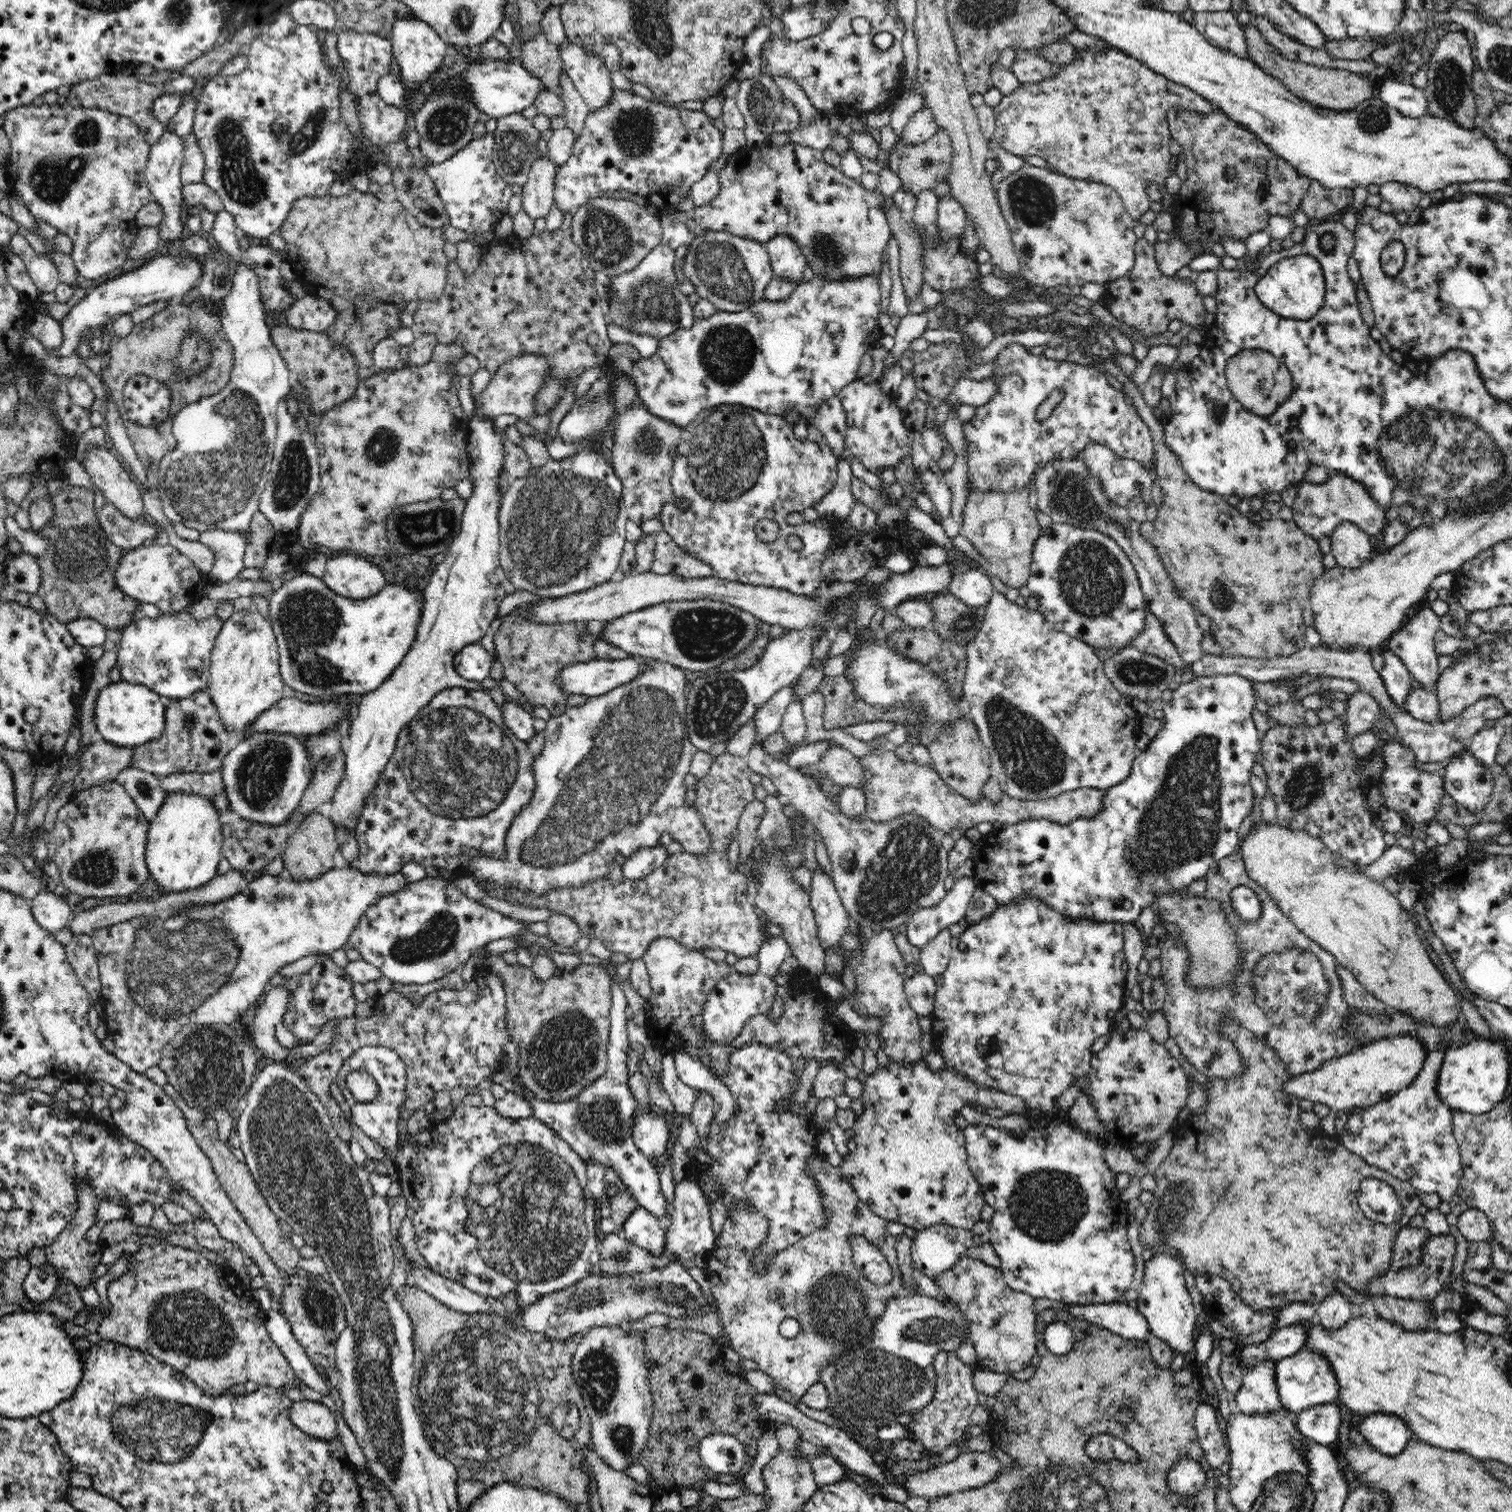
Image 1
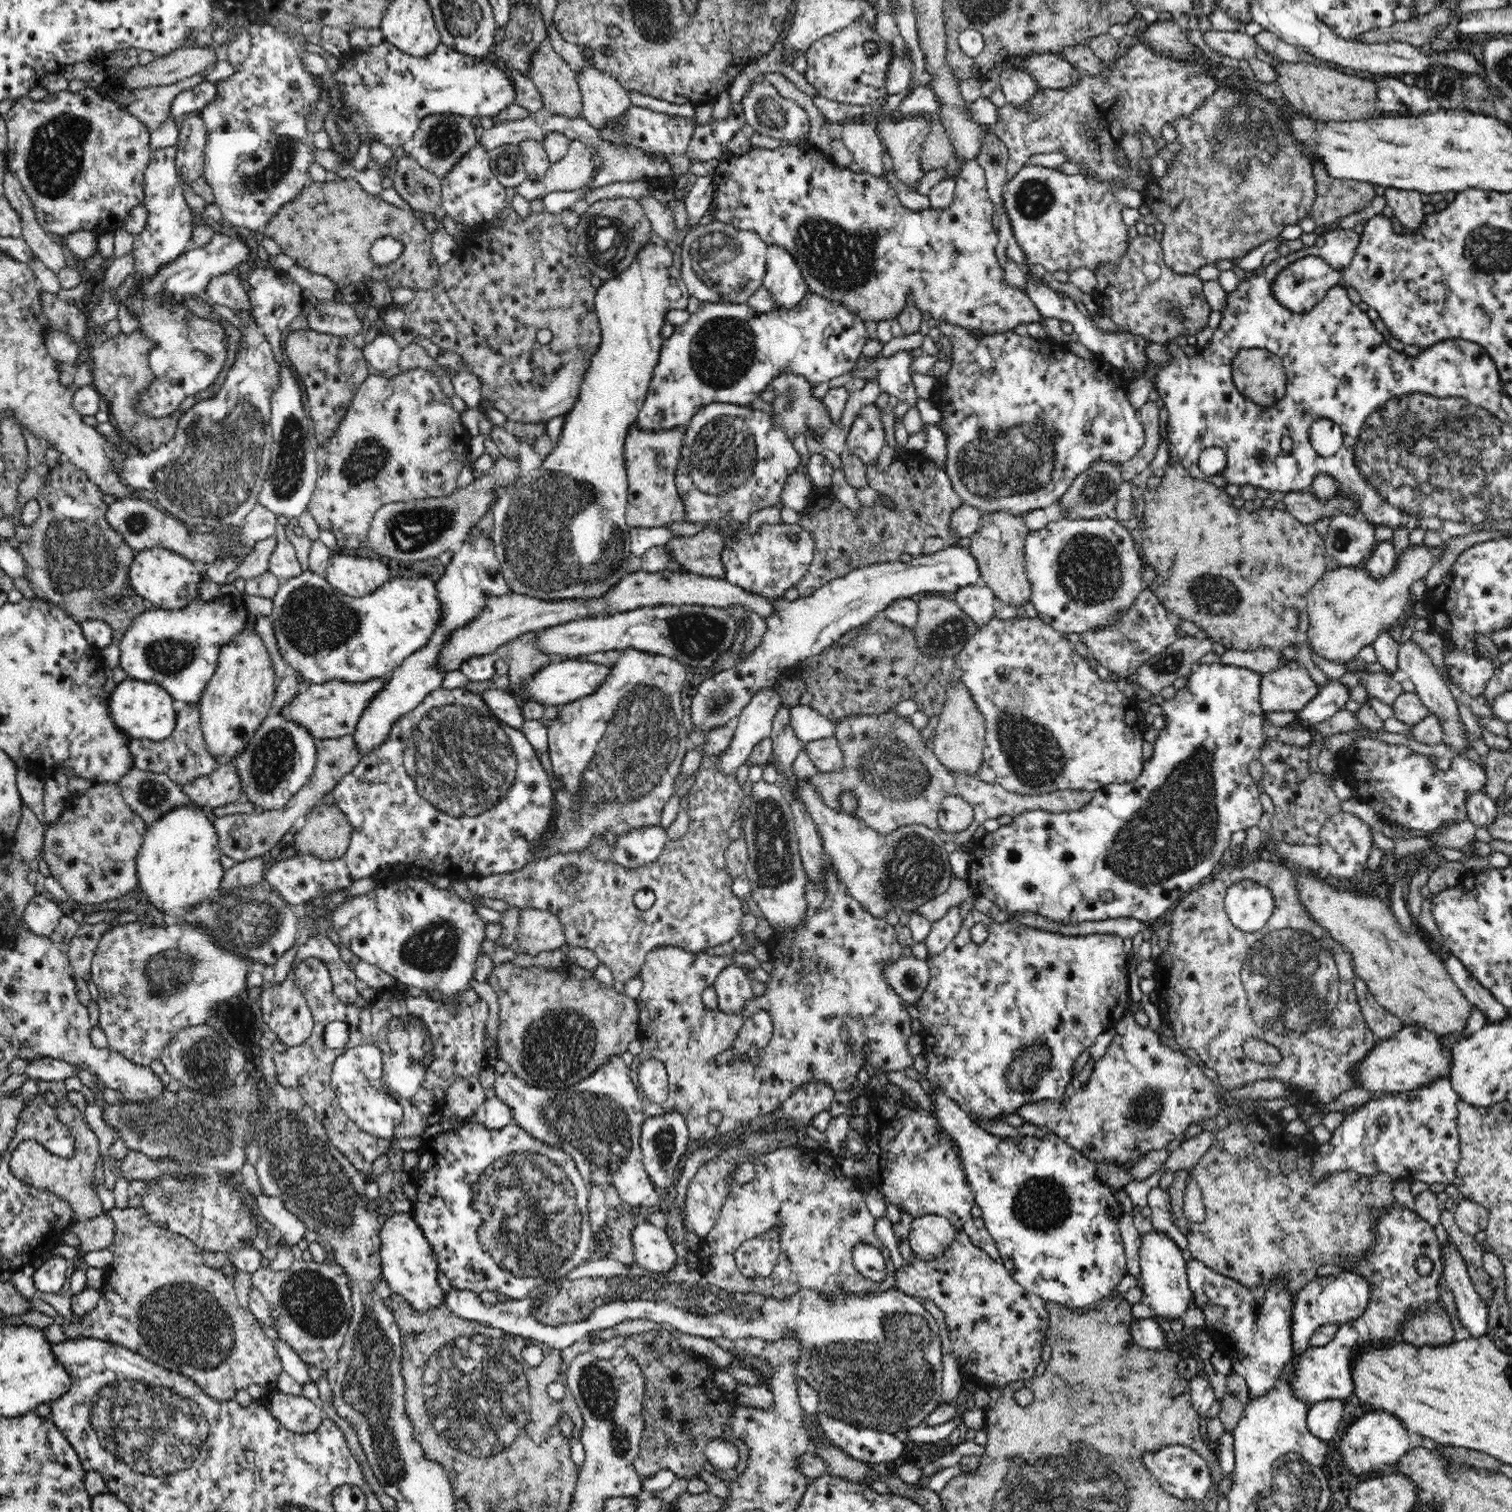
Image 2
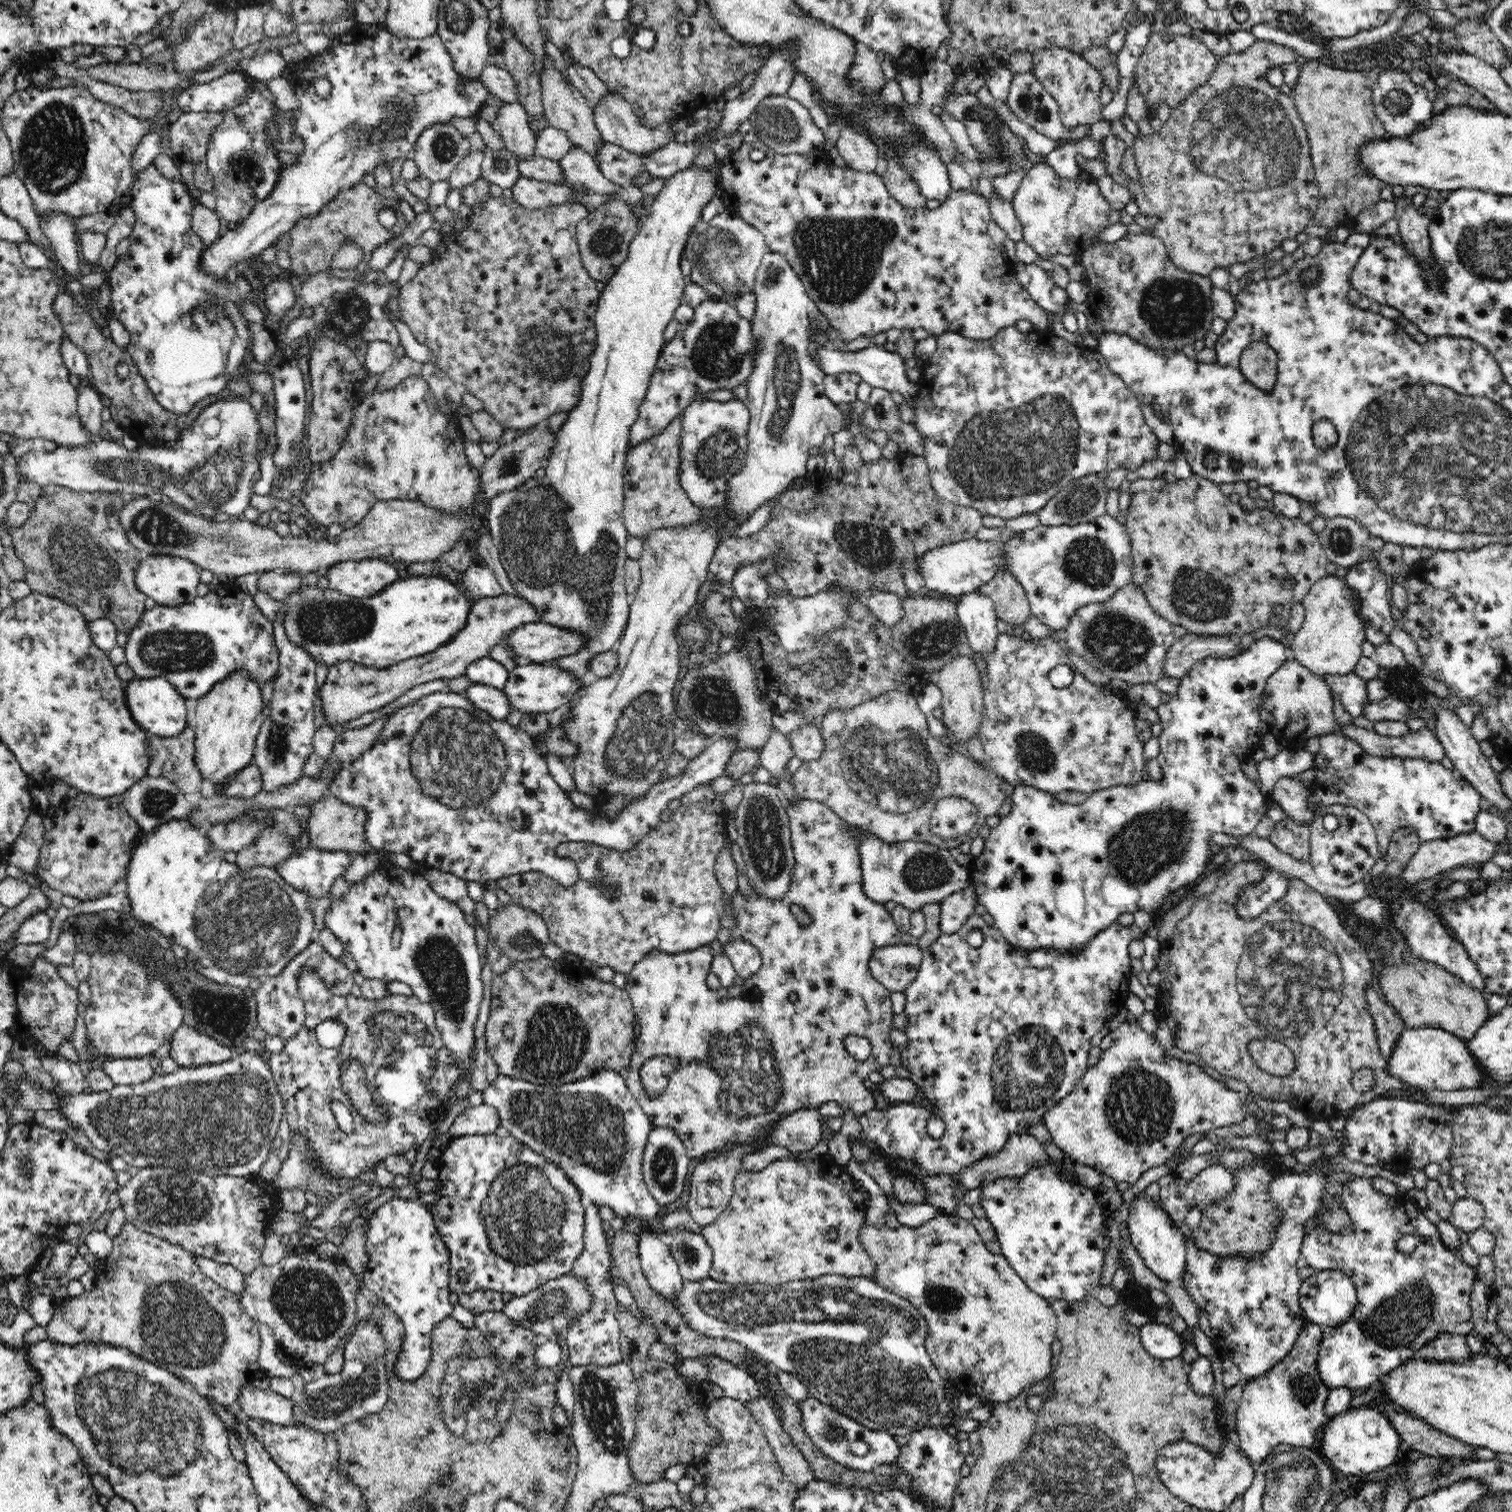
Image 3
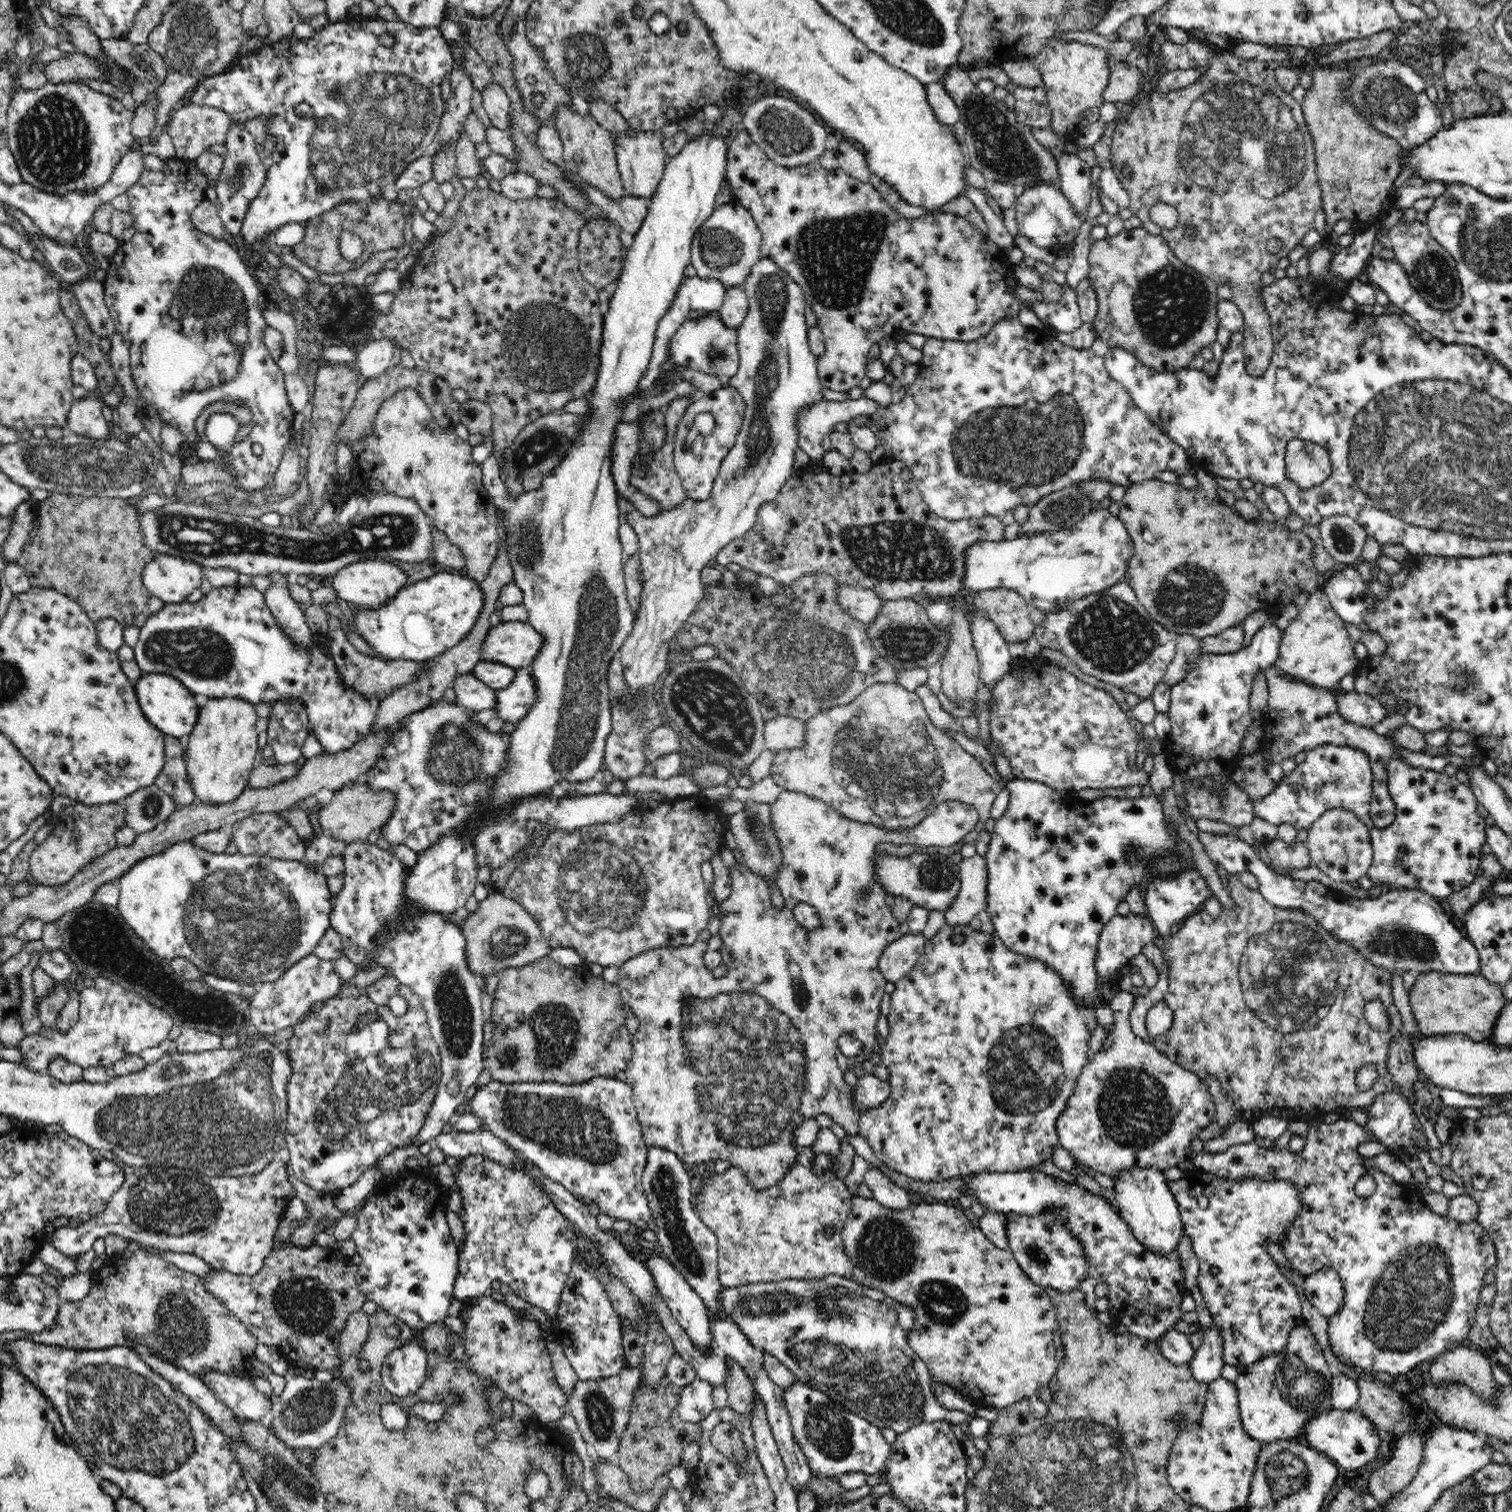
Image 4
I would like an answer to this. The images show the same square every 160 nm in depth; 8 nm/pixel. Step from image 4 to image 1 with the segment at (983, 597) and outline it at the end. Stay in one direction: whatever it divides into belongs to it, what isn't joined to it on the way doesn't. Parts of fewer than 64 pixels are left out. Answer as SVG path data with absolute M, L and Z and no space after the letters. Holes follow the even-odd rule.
M1028 486L1009 494L1006 491L969 492L964 508L964 524L960 528L960 535L968 539L971 547L996 566L996 577L1017 590L1028 584L1035 541L1041 534L1038 510L1034 510L1028 501L1031 488Z

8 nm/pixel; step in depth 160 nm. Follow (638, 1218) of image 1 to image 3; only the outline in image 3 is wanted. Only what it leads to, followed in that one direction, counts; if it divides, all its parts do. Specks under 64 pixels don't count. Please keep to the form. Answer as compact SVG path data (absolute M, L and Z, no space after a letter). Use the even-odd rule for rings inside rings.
M650 1228L641 1231L638 1246L641 1268L650 1286L666 1302L673 1304L673 1296L681 1291L685 1280L676 1259L670 1255L670 1245L663 1235Z

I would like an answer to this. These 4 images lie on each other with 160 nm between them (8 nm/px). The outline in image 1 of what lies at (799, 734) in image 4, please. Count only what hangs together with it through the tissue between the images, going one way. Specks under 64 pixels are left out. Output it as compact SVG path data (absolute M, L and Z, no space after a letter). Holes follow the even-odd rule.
M834 745L827 750L825 756L815 765L817 772L824 772L834 783L846 787L862 789L862 776L864 769L850 751L840 745Z

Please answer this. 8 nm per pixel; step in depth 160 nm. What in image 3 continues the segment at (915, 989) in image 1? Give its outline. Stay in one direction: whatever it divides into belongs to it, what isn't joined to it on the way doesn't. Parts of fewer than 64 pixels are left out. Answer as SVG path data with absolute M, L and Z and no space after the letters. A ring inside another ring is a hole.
M894 944L876 949L869 960L873 978L894 993L903 992L918 974L922 950L918 945Z

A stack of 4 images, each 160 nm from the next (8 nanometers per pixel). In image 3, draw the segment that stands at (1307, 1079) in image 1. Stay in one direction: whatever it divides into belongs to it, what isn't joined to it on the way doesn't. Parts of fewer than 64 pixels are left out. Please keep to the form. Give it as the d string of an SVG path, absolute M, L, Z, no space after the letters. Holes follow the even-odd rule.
M1129 1019L1122 1022L1115 1032L1111 1033L1112 1042L1108 1050L1104 1050L1100 1060L1093 1068L1088 1068L1084 1076L1078 1080L1078 1084L1063 1099L1060 1099L1049 1111L1044 1114L1043 1125L1048 1129L1051 1140L1060 1150L1063 1150L1076 1163L1082 1163L1088 1166L1096 1167L1100 1172L1107 1174L1115 1182L1135 1183L1146 1170L1164 1164L1168 1158L1175 1155L1175 1150L1184 1142L1184 1140L1194 1134L1207 1133L1213 1129L1230 1126L1232 1124L1242 1123L1243 1113L1240 1104L1239 1092L1226 1087L1226 1084L1210 1077L1192 1062L1183 1062L1170 1056L1170 1052L1151 1034L1146 1033L1141 1027L1138 1020ZM1438 1028L1407 1029L1396 1041L1388 1058L1390 1073L1411 1088L1421 1090L1464 1090L1479 1088L1488 1082L1486 1069L1478 1065L1465 1040Z

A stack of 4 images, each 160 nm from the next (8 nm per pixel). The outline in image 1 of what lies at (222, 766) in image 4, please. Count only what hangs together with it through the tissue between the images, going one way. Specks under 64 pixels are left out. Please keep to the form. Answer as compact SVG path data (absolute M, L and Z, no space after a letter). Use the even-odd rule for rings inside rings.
M237 609L224 620L221 631L214 641L211 654L210 678L207 684L210 700L218 711L219 722L228 732L245 732L261 712L267 711L282 699L285 680L279 669L279 649L272 629L270 616L264 617L256 609Z

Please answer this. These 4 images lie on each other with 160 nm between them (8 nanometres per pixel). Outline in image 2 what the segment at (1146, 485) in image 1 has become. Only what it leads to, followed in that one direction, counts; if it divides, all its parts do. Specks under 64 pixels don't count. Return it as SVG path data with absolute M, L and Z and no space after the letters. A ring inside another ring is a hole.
M1094 462L1087 471L1079 474L1072 484L1067 488L1067 491L1062 495L1062 498L1057 503L1062 503L1063 510L1067 510L1069 514L1066 519L1096 519L1114 513L1116 509L1116 492L1122 484L1122 473L1120 473L1120 463Z

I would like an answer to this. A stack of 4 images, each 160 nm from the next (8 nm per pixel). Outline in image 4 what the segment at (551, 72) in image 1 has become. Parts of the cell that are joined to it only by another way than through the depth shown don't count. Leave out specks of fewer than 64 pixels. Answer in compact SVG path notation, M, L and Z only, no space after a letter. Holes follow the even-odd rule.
M558 106L553 122L564 147L560 166L566 171L578 174L588 185L600 189L612 200L624 197L625 188L617 166L616 145L613 143L612 134L603 129L594 117L588 114L582 116L574 107Z

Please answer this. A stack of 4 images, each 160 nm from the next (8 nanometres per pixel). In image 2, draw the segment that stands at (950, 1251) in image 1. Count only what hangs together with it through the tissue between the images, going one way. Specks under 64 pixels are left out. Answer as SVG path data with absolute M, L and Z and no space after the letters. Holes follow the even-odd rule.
M926 1214L912 1220L907 1240L913 1254L927 1260L938 1256L954 1240L955 1233L955 1225L947 1218Z

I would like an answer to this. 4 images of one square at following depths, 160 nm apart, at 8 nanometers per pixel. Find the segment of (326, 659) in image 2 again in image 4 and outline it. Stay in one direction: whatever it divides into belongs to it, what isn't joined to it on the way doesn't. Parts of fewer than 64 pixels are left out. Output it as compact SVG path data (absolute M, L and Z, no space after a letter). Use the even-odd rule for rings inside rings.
M440 571L430 578L418 580L414 584L409 584L406 588L402 588L397 595L394 595L392 599L388 600L385 605L378 607L377 610L356 606L356 609L352 611L354 621L350 621L347 617L340 618L341 629L345 633L360 634L381 659L426 662L438 657L446 650L450 650L456 644L460 644L461 640L469 634L482 610L483 593L481 589L482 586L476 580L460 576L456 571Z

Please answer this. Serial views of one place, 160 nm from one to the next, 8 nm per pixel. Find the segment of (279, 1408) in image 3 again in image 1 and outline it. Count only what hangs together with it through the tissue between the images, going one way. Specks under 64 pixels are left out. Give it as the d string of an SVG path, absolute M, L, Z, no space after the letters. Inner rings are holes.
M303 1400L291 1402L290 1422L306 1434L313 1437L338 1438L338 1422L334 1414L324 1403Z

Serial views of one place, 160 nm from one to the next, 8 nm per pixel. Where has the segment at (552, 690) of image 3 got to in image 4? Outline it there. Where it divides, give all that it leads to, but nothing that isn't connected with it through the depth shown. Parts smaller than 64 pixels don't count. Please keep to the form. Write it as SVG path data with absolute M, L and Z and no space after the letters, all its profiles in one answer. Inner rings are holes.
M522 667L515 669L515 677L510 686L496 692L496 701L494 710L504 722L518 723L526 716L526 712L530 712L530 706L534 704L535 700L535 686L534 677L531 675L529 667Z

